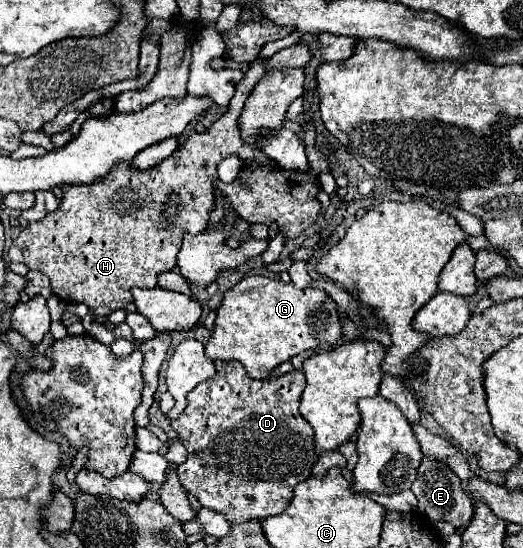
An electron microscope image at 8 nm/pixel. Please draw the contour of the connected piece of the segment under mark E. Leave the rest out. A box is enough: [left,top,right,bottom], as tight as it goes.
[410,458,474,528]

